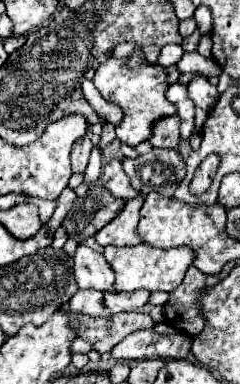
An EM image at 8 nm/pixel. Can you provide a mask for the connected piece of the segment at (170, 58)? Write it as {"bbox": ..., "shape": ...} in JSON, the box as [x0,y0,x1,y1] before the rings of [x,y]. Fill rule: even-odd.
{"bbox":[157,44,184,68],"shape":[[[169,44],[161,49],[157,63],[164,67],[169,68],[170,66],[176,65],[181,59],[184,51],[181,45]]]}

